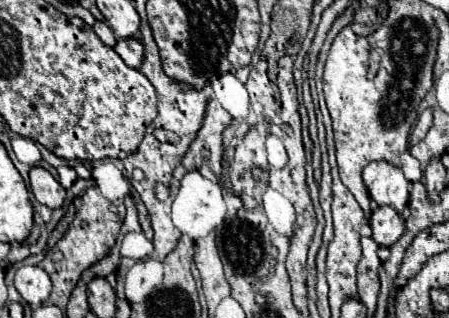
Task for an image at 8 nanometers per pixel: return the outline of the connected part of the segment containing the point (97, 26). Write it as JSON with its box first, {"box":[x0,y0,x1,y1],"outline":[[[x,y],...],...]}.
{"box":[92,21,116,47],"outline":[[[96,21],[92,29],[94,29],[94,33],[104,41],[104,45],[108,45],[108,47],[114,47],[114,45],[116,45],[116,35],[112,33],[112,29],[110,29],[104,21]]]}

